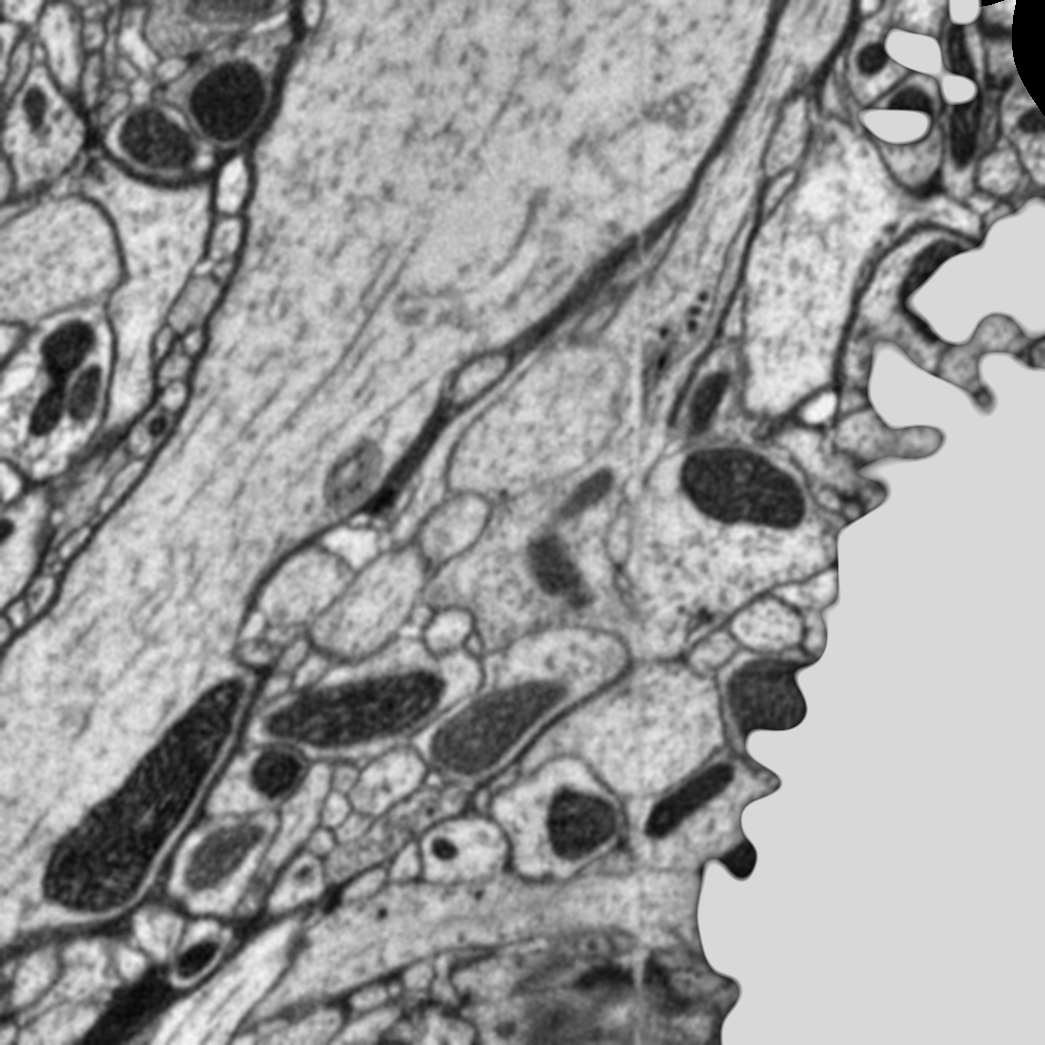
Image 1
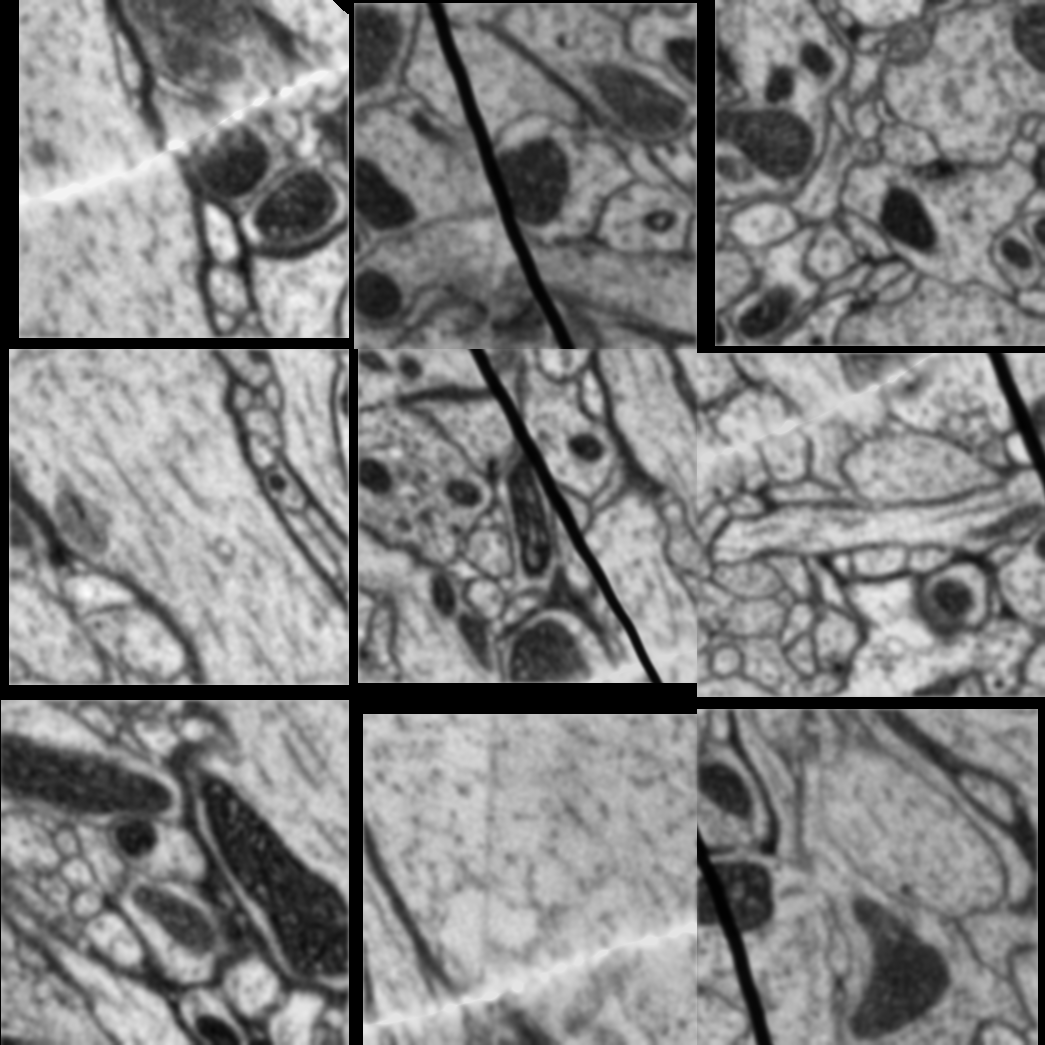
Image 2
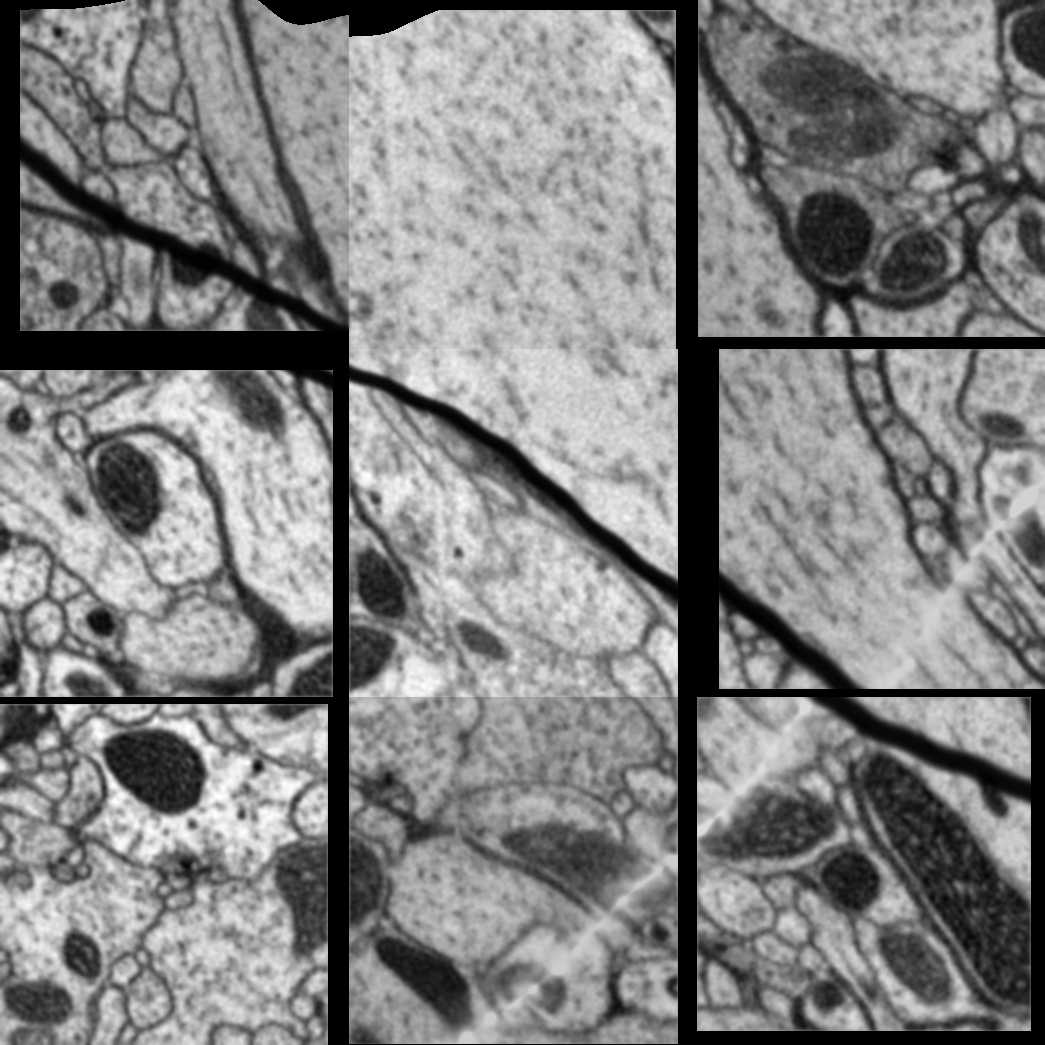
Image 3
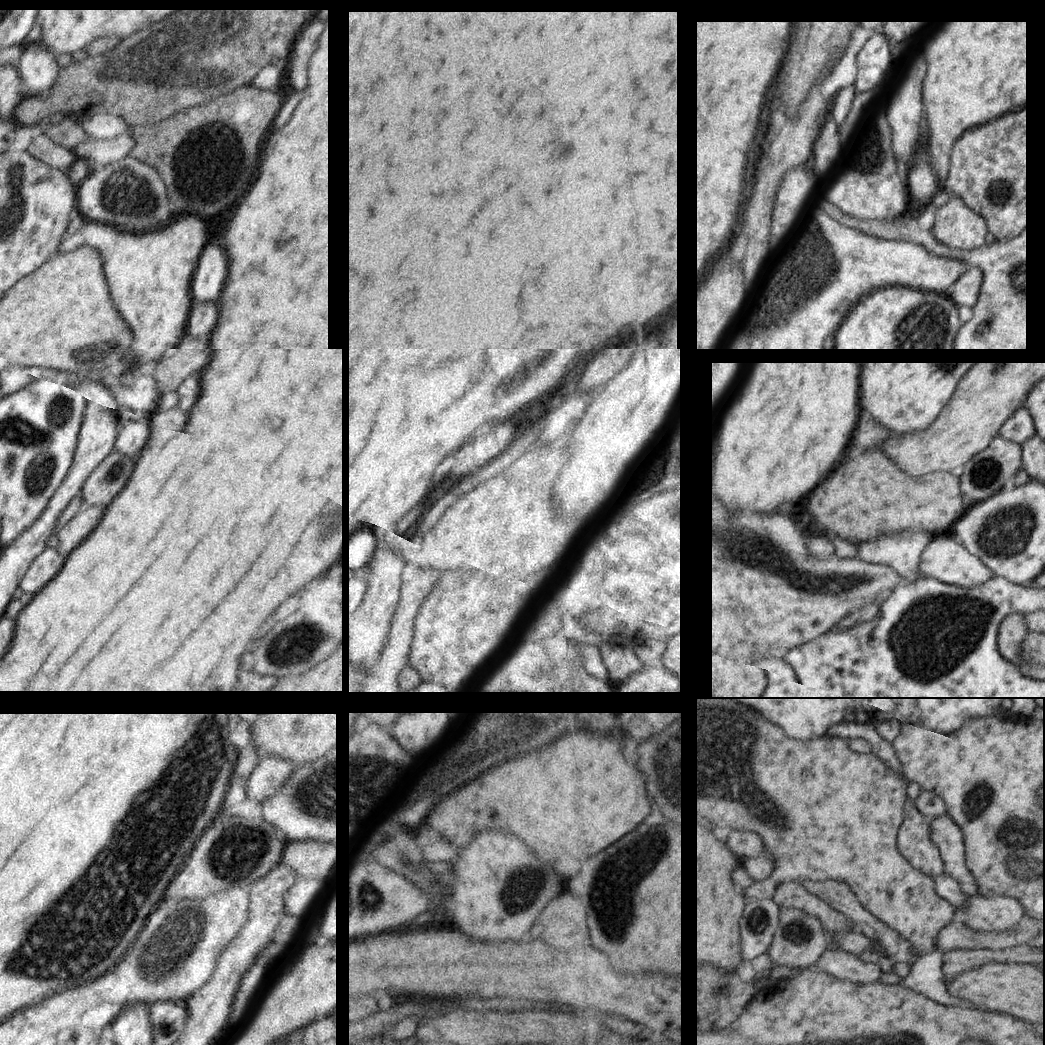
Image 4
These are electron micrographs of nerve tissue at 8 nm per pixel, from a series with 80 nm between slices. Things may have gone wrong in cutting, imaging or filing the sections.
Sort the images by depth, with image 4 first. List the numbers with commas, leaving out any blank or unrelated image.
4, 3, 1, 2

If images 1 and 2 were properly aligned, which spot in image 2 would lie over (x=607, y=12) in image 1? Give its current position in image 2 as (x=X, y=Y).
(x=524, y=789)

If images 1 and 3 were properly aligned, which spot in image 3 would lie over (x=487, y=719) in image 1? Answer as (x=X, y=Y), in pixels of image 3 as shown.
(x=616, y=870)

